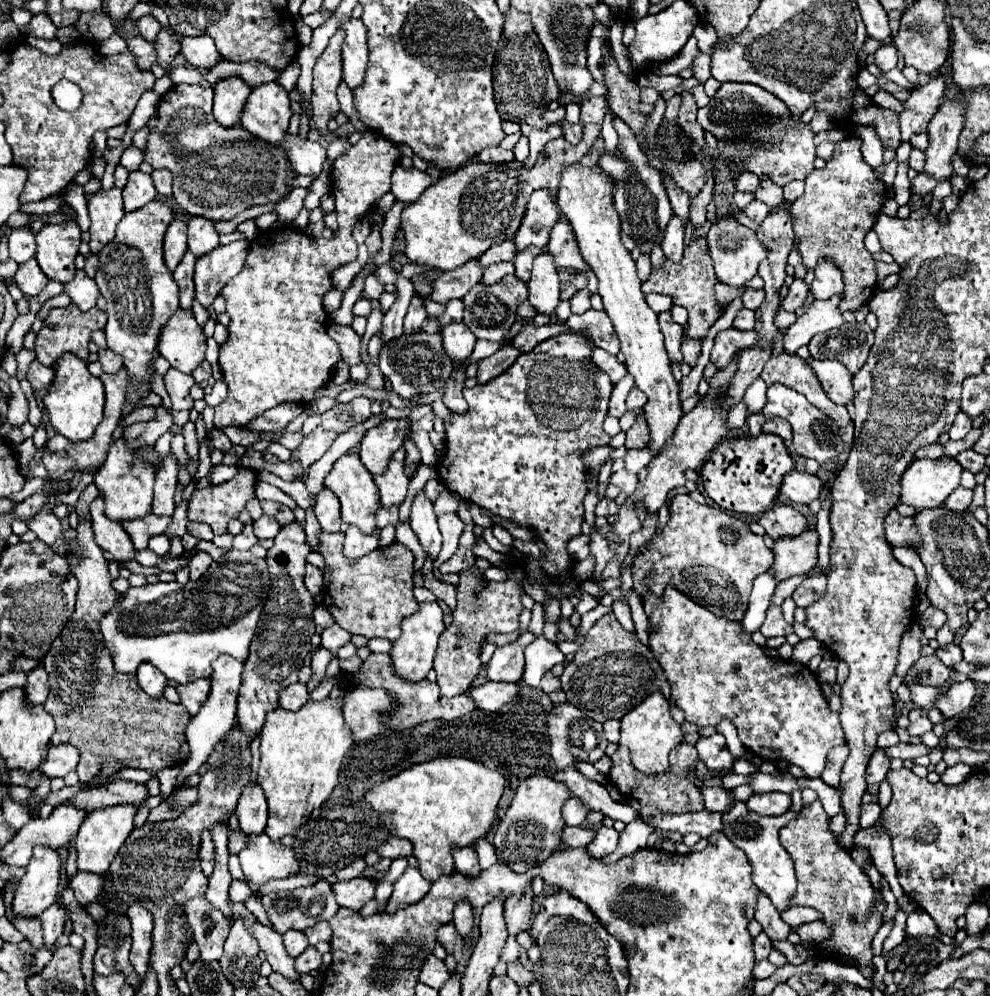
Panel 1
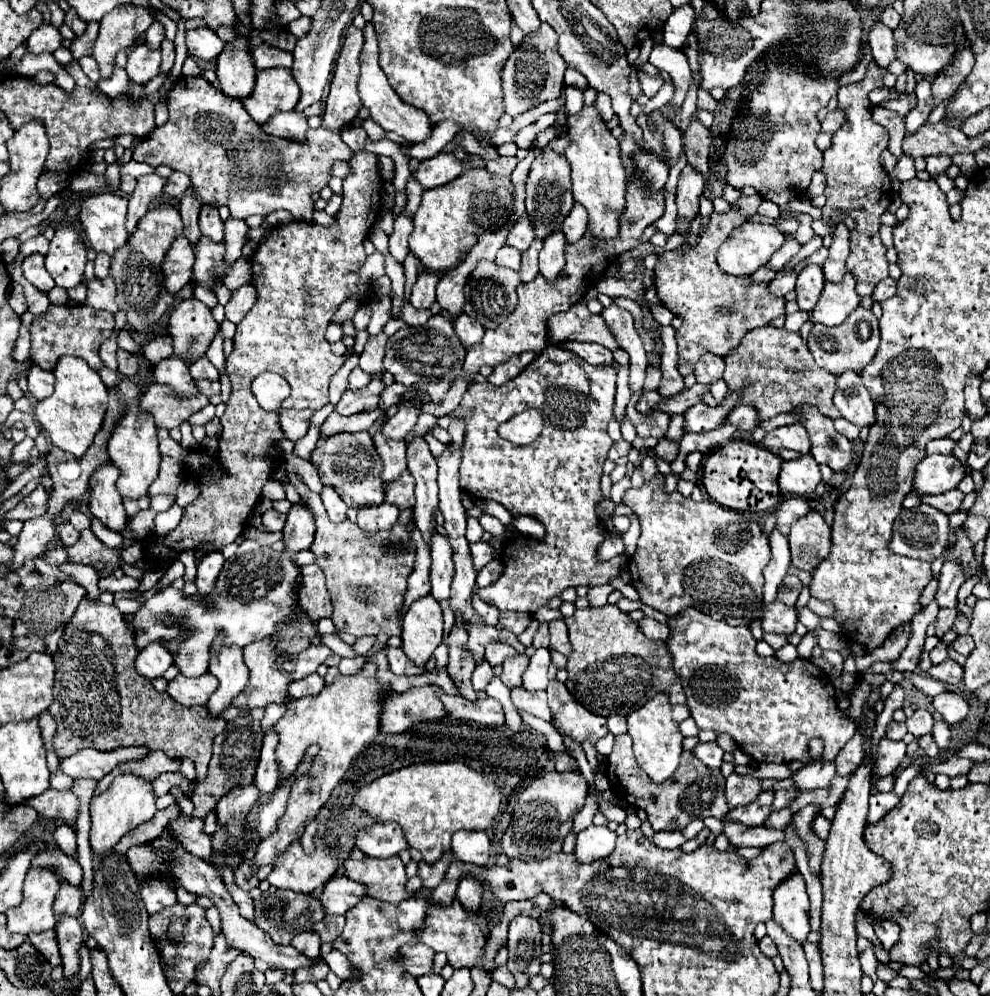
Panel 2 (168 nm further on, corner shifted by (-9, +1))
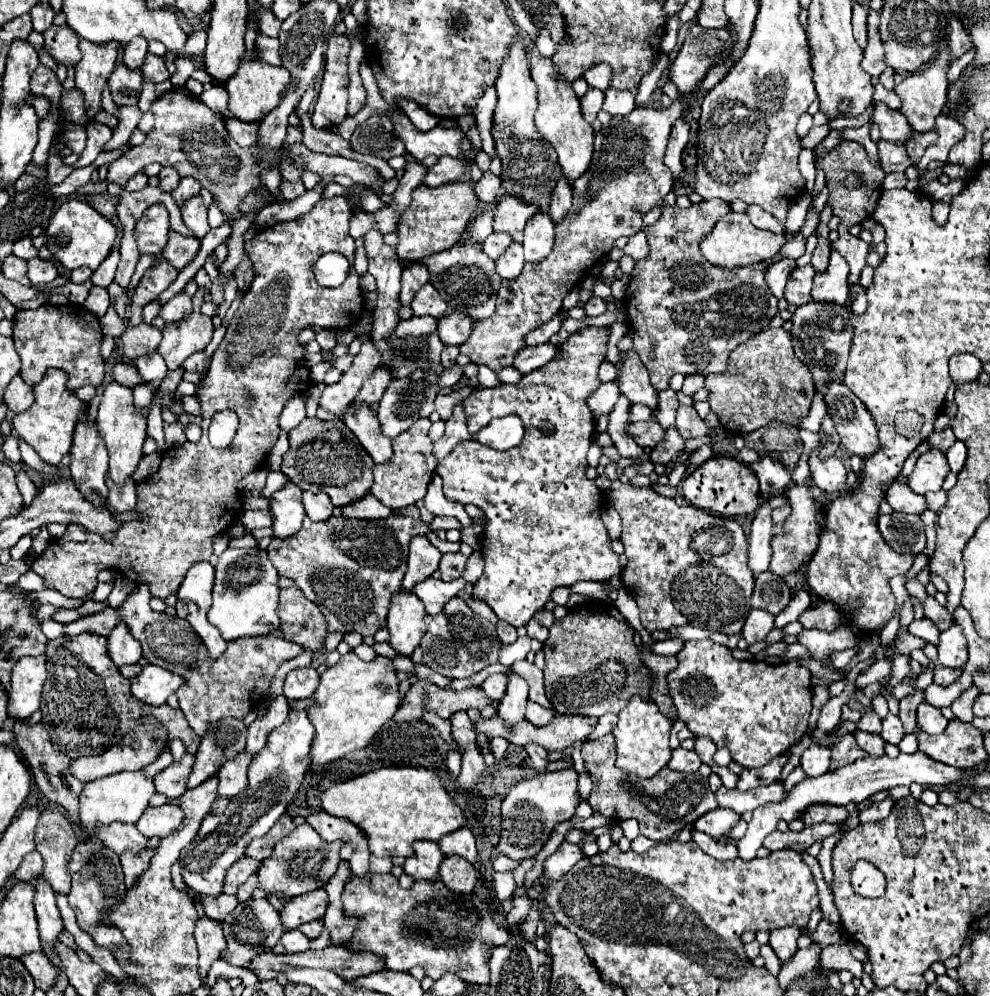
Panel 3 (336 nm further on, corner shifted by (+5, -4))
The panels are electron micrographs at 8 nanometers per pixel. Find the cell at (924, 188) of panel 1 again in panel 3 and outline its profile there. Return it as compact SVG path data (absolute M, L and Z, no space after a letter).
M922 134L922 136L916 136L916 138L906 140L904 146L906 146L906 150L908 150L908 156L910 156L912 164L918 164L918 160L920 160L922 154L924 154L924 150L926 150L932 142L936 142L936 140L938 140L936 134Z

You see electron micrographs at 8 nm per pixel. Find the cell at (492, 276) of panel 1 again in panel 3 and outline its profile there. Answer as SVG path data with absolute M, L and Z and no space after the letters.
M492 232L492 234L484 240L482 250L484 250L484 254L486 254L488 258L496 260L496 258L504 252L504 248L510 246L510 242L512 242L512 238L510 238L506 232Z

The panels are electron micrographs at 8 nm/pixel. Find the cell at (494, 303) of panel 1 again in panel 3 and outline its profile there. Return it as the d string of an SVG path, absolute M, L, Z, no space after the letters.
M460 240L456 246L434 256L426 256L420 262L428 268L432 286L448 302L450 310L468 312L476 322L492 316L496 306L496 292L500 288L502 278L496 274L494 262L488 260L488 256L484 256L478 244L472 244L470 240Z

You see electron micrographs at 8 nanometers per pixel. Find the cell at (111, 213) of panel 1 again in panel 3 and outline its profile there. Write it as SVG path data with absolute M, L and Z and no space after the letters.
M68 200L58 208L54 218L50 220L46 236L48 236L48 250L52 252L54 260L58 260L64 268L76 270L86 266L90 270L96 270L106 260L116 242L116 228L110 220L100 216L88 202Z

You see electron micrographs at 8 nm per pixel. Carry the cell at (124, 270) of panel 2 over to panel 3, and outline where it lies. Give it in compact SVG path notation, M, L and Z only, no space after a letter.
M152 204L134 228L140 254L160 254L168 240L168 210L164 204Z

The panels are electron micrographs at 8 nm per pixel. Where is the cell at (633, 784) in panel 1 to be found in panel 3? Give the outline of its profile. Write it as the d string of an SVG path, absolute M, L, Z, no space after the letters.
M612 734L598 740L588 740L582 748L582 758L594 784L590 796L586 798L592 810L606 818L636 818L640 824L640 834L654 842L670 840L682 828L692 826L696 818L718 808L716 798L708 786L708 778L700 776L700 772L686 774L664 766L652 778L638 778L616 768L616 744Z

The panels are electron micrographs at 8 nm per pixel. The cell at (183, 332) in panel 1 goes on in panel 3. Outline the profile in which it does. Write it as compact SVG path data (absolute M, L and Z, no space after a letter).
M176 294L166 306L162 306L160 310L160 318L164 322L178 322L182 320L184 316L190 316L192 314L192 302L190 302L190 296L188 294Z

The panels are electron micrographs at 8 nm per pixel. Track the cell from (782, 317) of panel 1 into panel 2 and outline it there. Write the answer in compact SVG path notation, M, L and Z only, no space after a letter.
M756 193L754 197L742 195L728 213L712 213L708 227L702 231L700 243L696 243L688 253L666 251L660 255L654 267L654 287L662 303L674 313L682 317L682 327L676 331L678 341L678 365L690 363L694 365L698 357L706 351L716 353L720 357L728 355L742 339L742 335L750 329L768 325L772 319L784 315L784 299L774 299L766 283L750 283L746 279L736 279L720 271L717 253L724 239L742 223L746 217L756 215L762 197Z

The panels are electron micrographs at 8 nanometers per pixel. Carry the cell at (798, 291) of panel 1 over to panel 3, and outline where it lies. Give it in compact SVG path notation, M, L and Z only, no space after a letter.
M808 264L804 268L794 268L788 282L786 282L786 288L784 288L784 298L788 304L794 304L794 306L802 306L802 304L808 304L812 300L810 296L810 290L812 290L812 278L814 278L814 266Z

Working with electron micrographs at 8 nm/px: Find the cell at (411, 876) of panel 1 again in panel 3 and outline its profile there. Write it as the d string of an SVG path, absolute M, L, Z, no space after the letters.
M418 840L414 842L414 854L406 858L404 872L410 874L414 880L432 880L438 874L440 862L444 860L444 854L440 852L436 842Z

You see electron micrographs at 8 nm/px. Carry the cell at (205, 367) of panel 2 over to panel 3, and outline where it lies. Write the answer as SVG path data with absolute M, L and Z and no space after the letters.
M196 352L182 366L184 366L184 370L194 370L194 372L200 372L202 374L206 370L206 362L208 362L206 354L204 352Z

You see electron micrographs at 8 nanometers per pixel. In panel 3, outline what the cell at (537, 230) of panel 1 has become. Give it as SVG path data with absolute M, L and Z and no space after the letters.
M516 36L516 44L512 44L512 52L500 70L500 80L496 82L498 104L492 116L492 138L496 146L496 154L502 162L502 188L506 194L520 196L524 200L536 200L540 204L540 212L548 212L548 196L552 196L552 188L556 186L556 176L560 176L562 168L556 158L556 150L542 134L536 130L534 112L536 112L536 84L530 80L530 68L526 58L526 40Z

